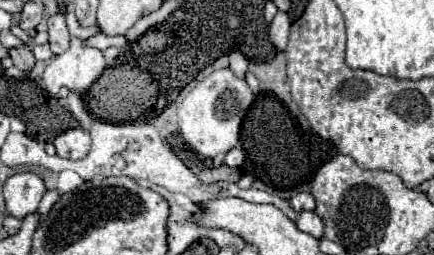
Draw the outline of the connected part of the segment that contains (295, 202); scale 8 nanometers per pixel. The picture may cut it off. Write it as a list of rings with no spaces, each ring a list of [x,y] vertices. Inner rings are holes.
[[[299,193],[289,203],[295,211],[315,211],[315,197],[311,193]]]

